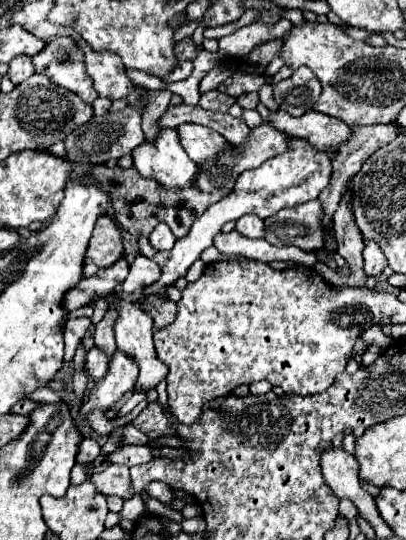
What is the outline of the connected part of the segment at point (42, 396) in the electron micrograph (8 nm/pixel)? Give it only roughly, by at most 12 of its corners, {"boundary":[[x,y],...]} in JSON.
{"boundary":[[38,389],[30,399],[38,403],[58,403],[60,397],[52,389]]}

